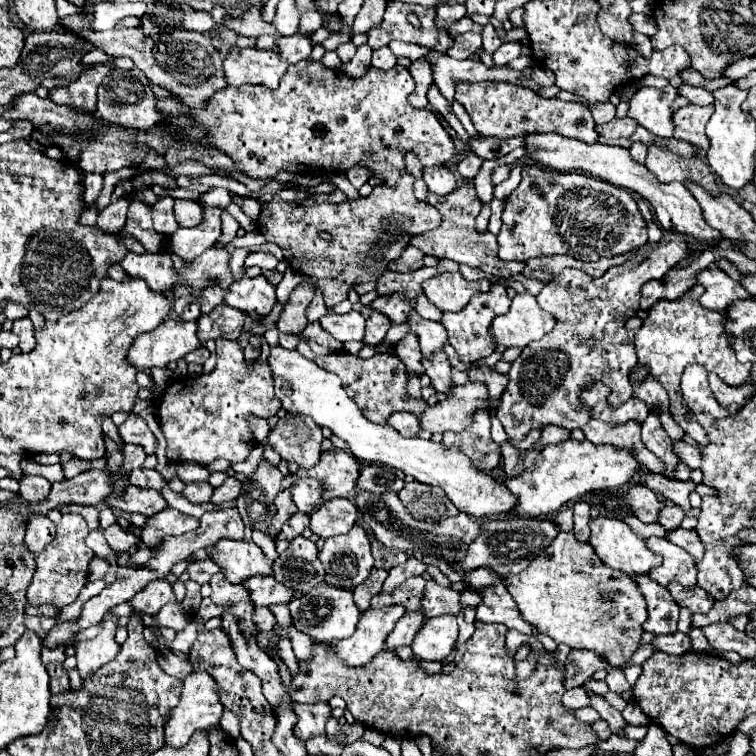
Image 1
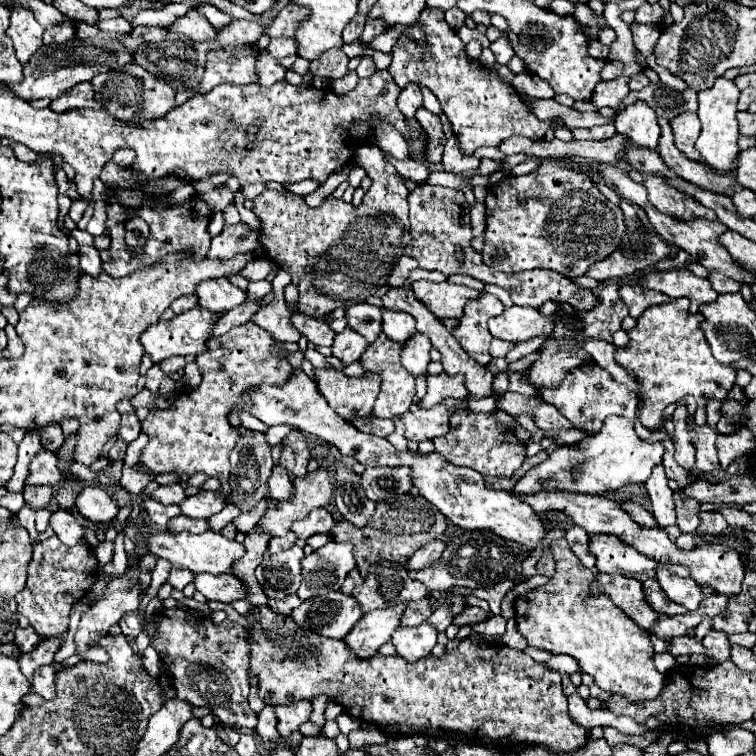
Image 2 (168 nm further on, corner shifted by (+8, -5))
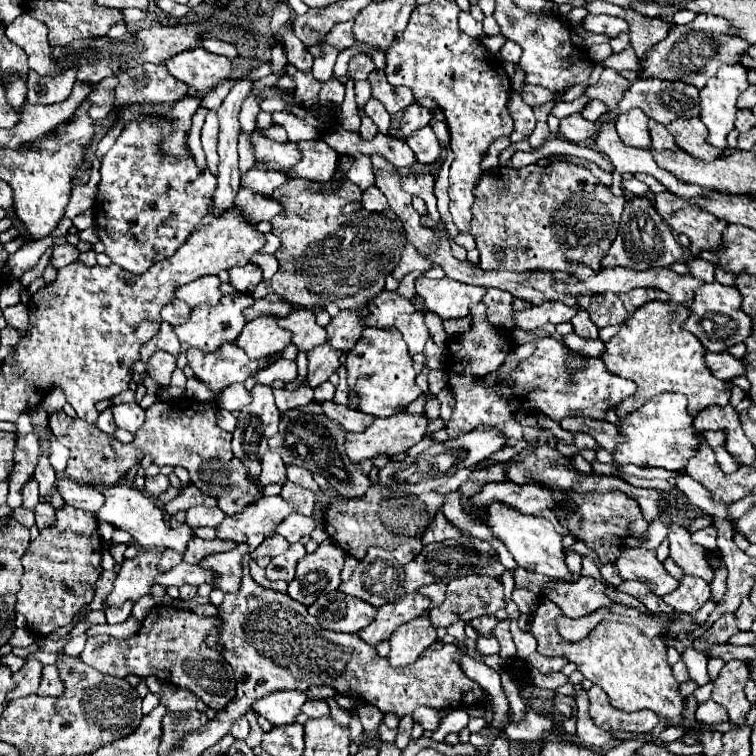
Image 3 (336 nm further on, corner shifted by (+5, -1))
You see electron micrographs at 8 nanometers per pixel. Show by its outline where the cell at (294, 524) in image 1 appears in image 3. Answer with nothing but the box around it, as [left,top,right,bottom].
[251,536,289,558]

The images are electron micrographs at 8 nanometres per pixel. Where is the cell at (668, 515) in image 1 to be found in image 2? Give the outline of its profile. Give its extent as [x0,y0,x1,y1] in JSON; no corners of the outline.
[620,502,656,528]

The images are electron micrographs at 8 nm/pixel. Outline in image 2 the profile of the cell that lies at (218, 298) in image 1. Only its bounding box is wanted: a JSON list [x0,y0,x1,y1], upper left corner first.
[170,294,196,314]

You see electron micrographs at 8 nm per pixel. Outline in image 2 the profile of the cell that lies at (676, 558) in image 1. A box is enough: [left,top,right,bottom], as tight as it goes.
[656,568,704,610]

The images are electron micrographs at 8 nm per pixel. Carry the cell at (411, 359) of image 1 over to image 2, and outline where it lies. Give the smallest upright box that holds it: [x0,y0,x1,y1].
[360,334,416,418]

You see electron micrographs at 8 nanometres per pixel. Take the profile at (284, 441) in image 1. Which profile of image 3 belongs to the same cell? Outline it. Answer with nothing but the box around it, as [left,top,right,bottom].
[287,466,319,492]

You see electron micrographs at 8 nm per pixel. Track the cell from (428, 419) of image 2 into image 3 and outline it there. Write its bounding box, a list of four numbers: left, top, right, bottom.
[347,412,429,462]

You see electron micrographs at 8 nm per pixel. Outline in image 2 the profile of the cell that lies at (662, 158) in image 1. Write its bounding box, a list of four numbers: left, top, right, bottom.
[644,178,716,220]

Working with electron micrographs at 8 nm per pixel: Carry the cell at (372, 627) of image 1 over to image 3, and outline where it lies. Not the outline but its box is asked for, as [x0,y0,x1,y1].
[357,592,429,646]

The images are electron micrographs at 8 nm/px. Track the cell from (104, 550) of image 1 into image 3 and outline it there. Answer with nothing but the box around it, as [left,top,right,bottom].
[35,500,55,530]

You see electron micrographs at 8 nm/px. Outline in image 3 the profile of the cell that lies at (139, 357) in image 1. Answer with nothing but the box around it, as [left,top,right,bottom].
[175,294,253,352]

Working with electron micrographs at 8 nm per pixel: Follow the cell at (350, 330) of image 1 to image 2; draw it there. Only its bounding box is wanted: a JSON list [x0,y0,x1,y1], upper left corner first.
[292,312,334,346]

